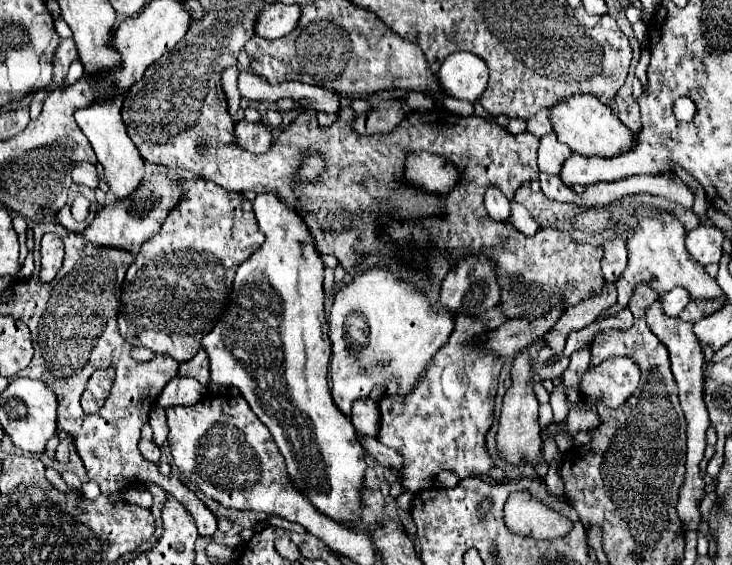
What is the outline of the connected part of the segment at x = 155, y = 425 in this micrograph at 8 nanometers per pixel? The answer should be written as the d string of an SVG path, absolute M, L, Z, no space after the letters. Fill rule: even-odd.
M155 407L151 411L151 417L149 417L149 425L153 429L153 441L157 445L165 445L167 441L167 421L165 421L165 409L163 407Z

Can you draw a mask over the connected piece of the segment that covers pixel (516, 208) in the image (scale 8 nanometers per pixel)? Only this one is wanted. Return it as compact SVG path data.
M515 201L511 205L511 225L517 227L523 235L533 235L539 229L539 225L537 225L537 221L533 221L531 213L523 205L517 205Z

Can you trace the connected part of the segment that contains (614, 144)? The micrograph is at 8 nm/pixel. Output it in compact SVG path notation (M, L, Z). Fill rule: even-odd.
M577 95L563 103L551 107L551 121L557 139L571 147L573 153L579 155L599 155L599 157L615 157L629 153L637 145L637 135L627 129L621 119L611 111L611 107L597 101L593 95Z

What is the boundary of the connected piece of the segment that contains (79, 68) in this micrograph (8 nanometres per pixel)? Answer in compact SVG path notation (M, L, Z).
M75 59L75 61L71 63L71 67L69 67L69 73L67 73L67 81L65 81L65 85L71 85L71 83L77 81L79 77L83 77L83 73L85 73L83 63L81 63L79 59Z

